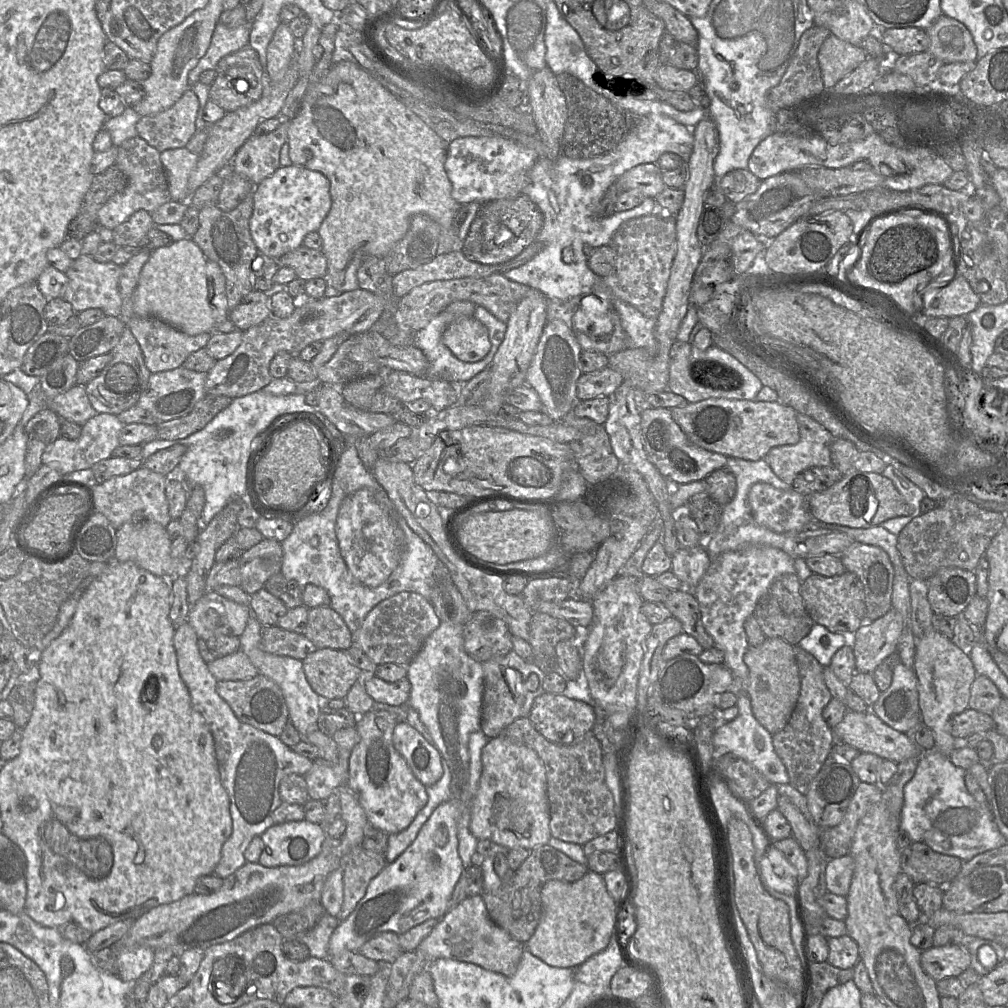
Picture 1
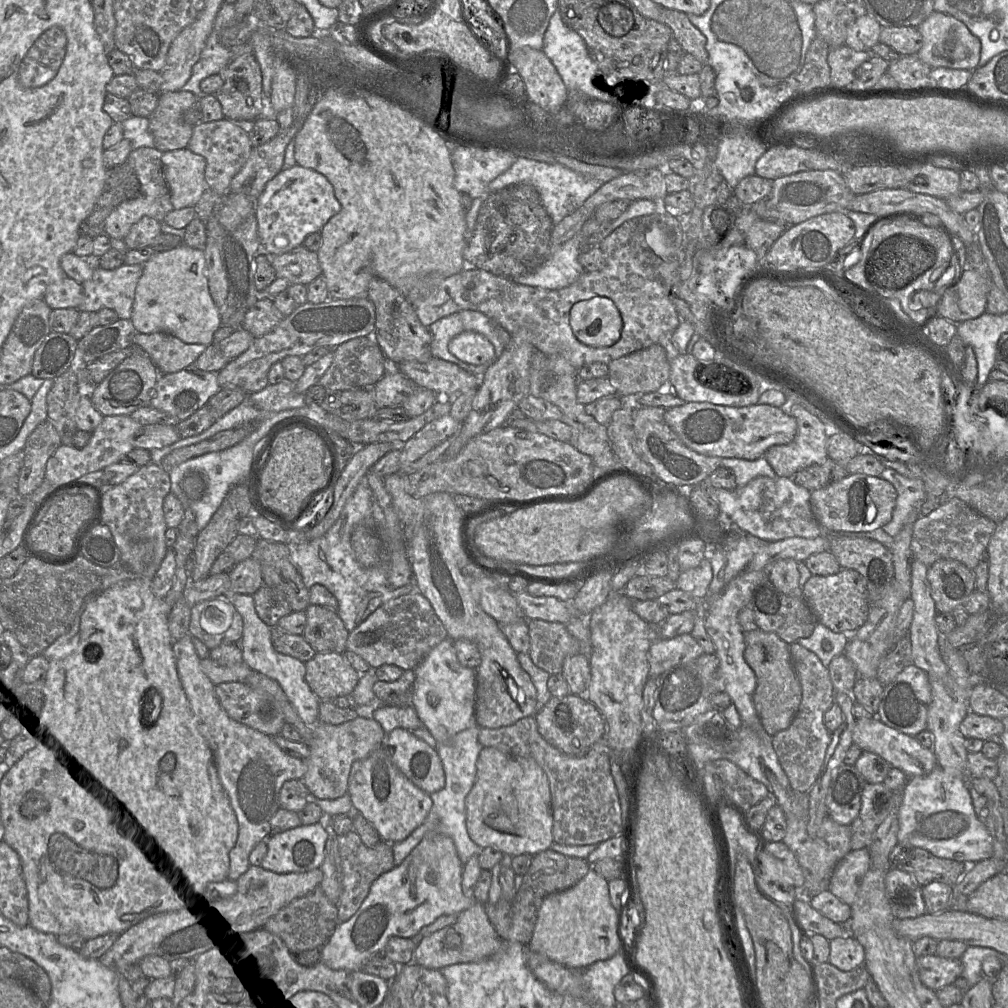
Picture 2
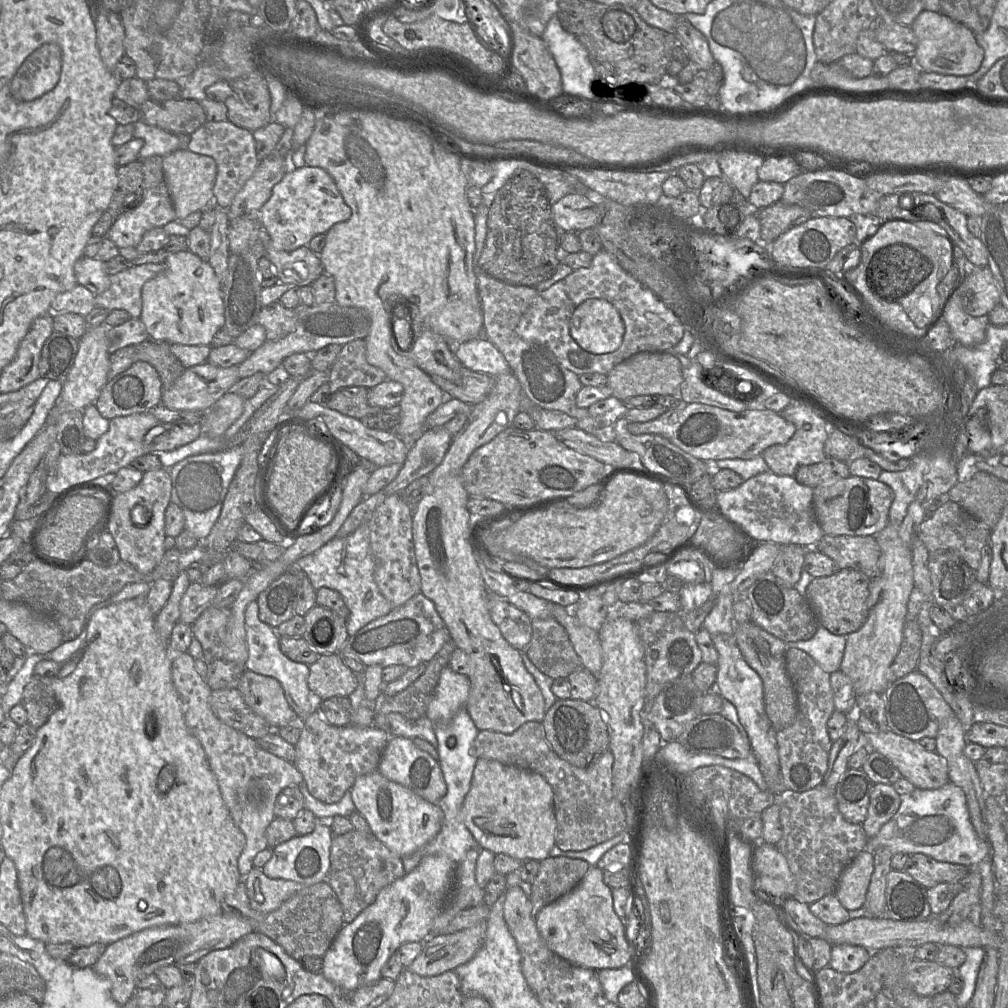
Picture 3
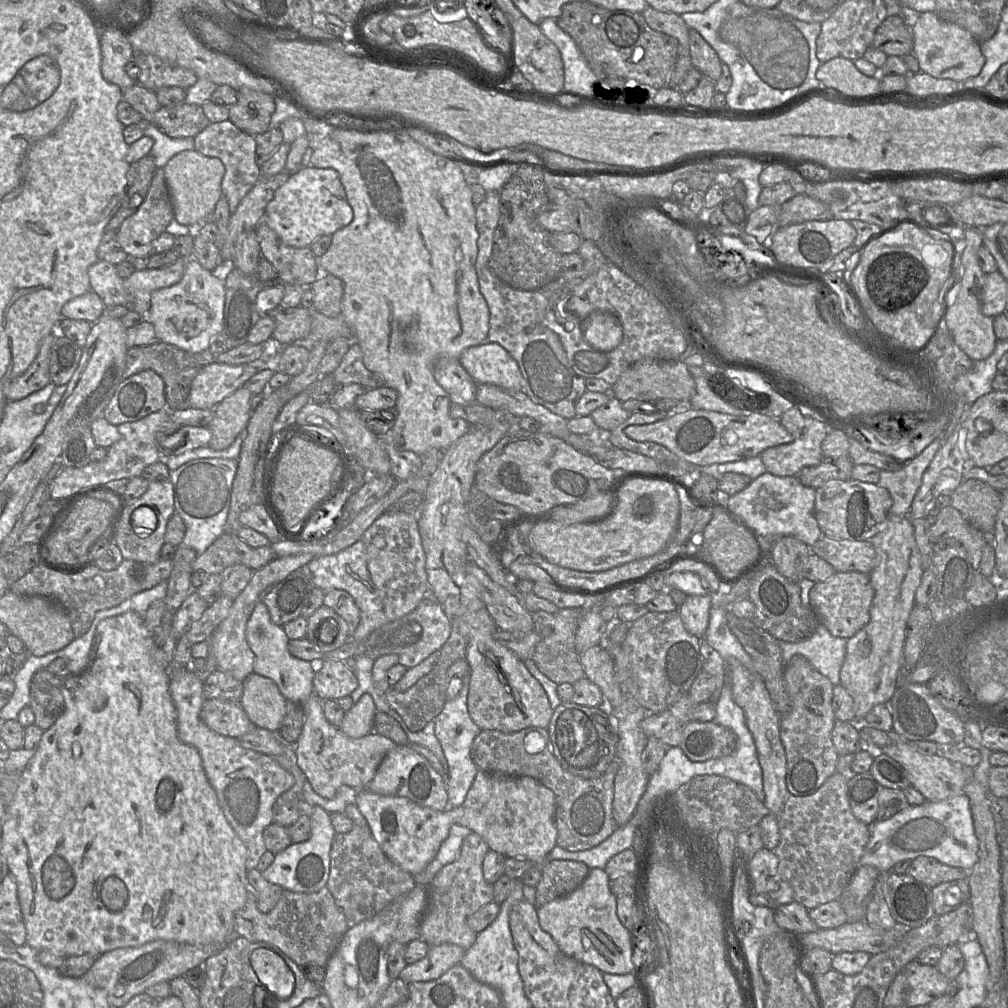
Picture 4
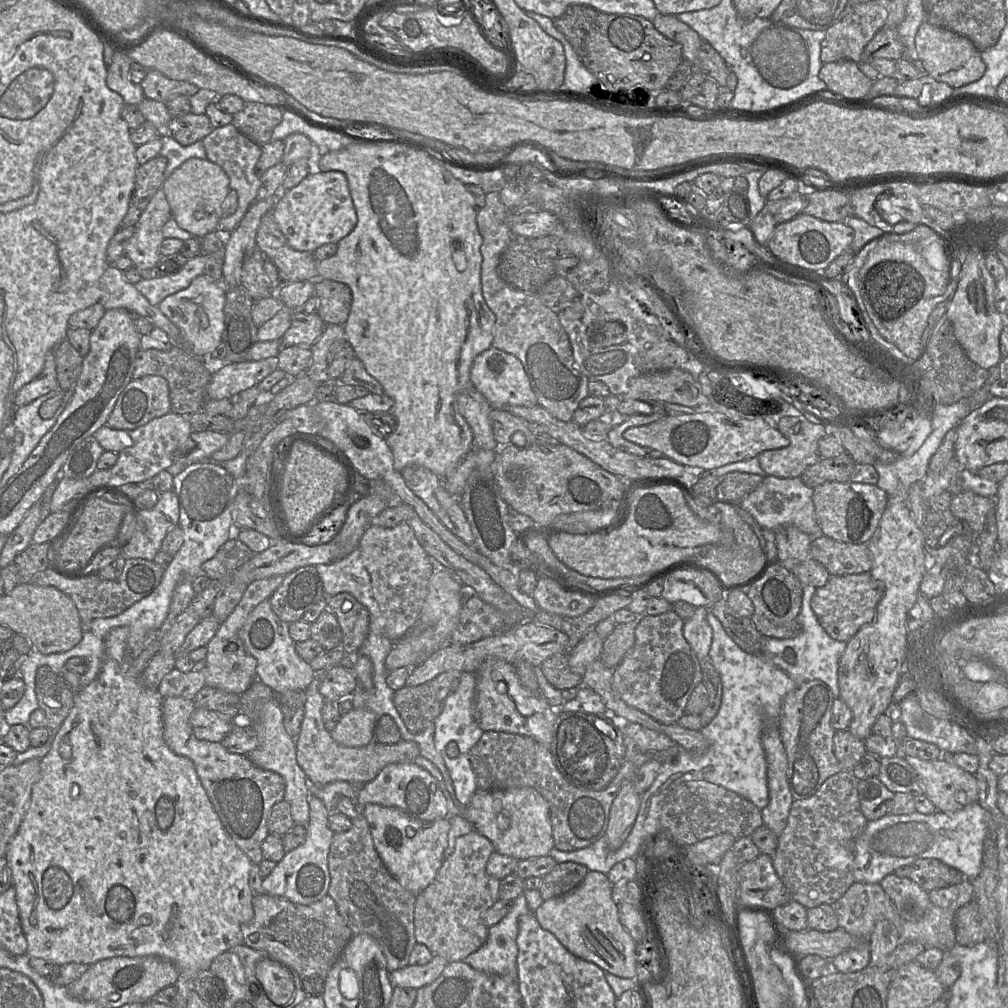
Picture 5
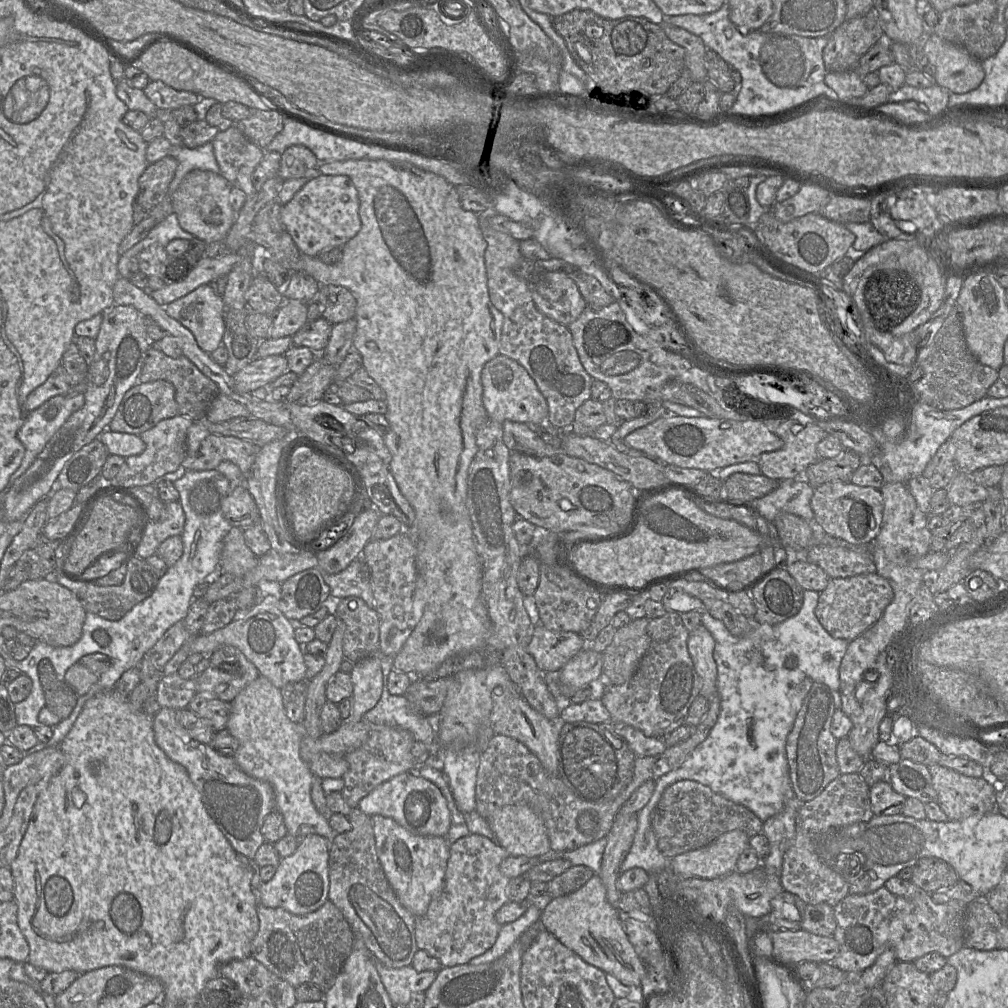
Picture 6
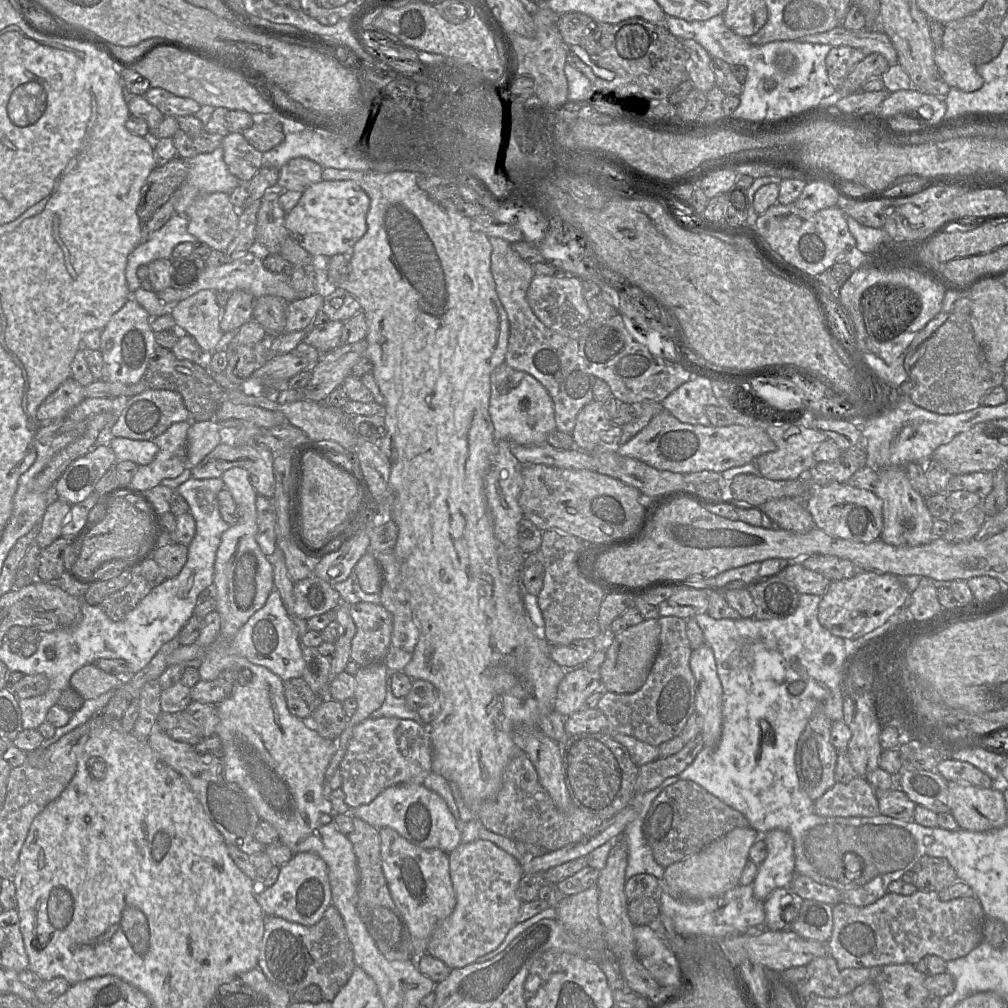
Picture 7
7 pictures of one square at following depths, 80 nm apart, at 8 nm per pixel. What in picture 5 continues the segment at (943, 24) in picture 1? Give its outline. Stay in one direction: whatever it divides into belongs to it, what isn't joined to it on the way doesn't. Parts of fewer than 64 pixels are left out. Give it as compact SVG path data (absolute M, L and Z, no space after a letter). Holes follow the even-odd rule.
M927 20L920 25L915 36L915 57L922 62L929 76L952 88L979 80L986 70L981 52L968 38L949 29L934 26Z

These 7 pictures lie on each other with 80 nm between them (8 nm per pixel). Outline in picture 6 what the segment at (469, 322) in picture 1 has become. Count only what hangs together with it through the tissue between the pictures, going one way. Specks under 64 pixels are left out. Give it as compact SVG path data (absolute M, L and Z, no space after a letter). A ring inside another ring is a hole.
M501 354L488 361L481 372L483 405L491 420L503 423L506 420L538 427L549 421L549 410L544 396L527 371L516 361Z

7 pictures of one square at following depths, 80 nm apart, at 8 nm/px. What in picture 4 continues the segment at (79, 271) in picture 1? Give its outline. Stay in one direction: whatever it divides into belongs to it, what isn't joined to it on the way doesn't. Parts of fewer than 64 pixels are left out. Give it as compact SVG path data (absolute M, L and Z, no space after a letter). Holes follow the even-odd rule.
M179 258L174 264L160 269L136 270L124 279L124 287L131 296L131 309L146 316L154 291L178 283L184 274L187 259Z

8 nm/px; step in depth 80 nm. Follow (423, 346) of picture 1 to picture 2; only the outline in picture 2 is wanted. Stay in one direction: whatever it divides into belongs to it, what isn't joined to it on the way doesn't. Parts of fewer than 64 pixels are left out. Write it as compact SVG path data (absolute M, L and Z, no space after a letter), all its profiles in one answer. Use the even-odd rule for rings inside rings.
M461 310L445 316L432 323L428 329L432 336L432 356L454 363L474 375L484 375L490 365L472 365L459 360L449 351L450 340L463 331L482 334L493 344L496 358L498 358L510 338L506 329L475 310Z

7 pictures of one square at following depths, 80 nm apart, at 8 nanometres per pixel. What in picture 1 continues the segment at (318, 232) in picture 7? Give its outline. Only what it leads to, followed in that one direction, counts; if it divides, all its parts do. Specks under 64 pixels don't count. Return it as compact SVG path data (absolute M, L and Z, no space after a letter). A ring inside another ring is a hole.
M297 165L281 166L257 185L250 219L253 241L262 254L280 259L303 245L306 235L318 231L331 209L330 182L321 172Z

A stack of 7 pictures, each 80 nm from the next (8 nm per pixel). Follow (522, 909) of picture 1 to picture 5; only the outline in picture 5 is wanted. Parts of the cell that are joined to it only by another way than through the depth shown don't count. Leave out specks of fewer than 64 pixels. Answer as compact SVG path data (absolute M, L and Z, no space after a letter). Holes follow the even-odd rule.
M558 863L548 874L542 877L539 892L544 901L571 892L579 886L589 869L579 863Z

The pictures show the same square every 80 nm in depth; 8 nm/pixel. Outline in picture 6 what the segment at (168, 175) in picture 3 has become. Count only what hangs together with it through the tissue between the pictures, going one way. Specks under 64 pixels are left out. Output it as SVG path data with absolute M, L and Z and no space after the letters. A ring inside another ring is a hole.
M192 170L186 174L170 195L173 213L177 215L181 228L205 243L223 241L237 214L229 203L231 188L232 185L220 173Z

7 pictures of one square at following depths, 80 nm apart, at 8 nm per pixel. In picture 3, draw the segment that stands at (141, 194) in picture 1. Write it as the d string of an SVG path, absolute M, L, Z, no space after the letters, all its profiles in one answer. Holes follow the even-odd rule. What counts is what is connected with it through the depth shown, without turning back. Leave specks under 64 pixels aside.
M153 155L142 160L143 199L134 209L119 216L108 232L108 238L119 248L135 248L143 235L150 229L161 227L176 220L176 213L167 189L162 164L163 157Z

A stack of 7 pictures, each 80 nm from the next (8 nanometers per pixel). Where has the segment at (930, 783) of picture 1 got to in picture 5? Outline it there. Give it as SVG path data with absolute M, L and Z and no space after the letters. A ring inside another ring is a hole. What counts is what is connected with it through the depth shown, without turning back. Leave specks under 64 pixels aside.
M978 802L955 812L933 814L915 812L908 815L886 815L868 821L855 840L854 881L880 884L888 874L917 859L934 858L962 872L969 880L978 876L982 867L984 841L991 833L991 815Z

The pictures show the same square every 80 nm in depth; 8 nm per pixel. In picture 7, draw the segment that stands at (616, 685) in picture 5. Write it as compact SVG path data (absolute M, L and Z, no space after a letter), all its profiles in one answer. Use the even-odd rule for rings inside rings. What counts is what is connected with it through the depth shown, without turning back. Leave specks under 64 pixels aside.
M665 616L658 618L658 623L661 628L659 651L643 686L631 694L605 691L597 706L607 717L611 731L657 747L681 734L689 717L695 712L696 693L690 668L692 648L687 636L686 620Z

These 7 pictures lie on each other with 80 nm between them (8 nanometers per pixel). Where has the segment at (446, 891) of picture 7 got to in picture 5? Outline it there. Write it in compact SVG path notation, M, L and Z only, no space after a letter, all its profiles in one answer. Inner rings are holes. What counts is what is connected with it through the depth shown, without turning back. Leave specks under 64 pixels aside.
M366 804L361 810L369 823L375 848L388 871L408 891L418 895L435 879L448 845L450 818L422 821L403 811L378 804Z

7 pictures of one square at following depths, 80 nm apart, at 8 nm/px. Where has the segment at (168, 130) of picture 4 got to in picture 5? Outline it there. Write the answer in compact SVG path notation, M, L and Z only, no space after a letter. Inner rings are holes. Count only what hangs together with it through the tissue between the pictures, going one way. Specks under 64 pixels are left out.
M192 112L182 116L172 117L170 122L172 138L183 146L202 141L215 128L210 123L207 115Z

